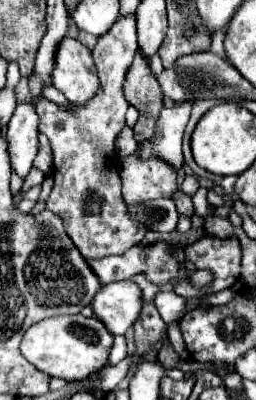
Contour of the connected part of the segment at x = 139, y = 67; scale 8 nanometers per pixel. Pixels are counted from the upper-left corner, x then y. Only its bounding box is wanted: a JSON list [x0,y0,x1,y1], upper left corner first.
[124,52,162,140]

